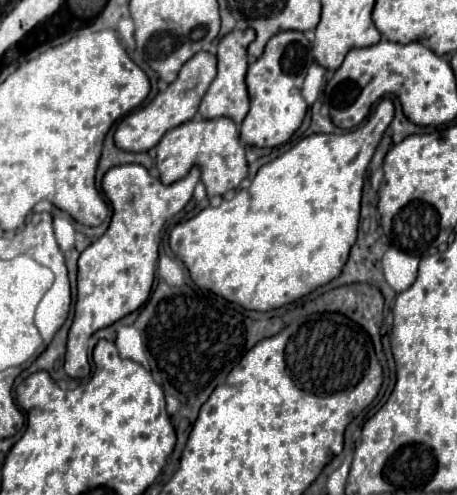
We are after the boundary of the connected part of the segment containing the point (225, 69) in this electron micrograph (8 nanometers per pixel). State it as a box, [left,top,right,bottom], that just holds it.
[198,29,256,125]

